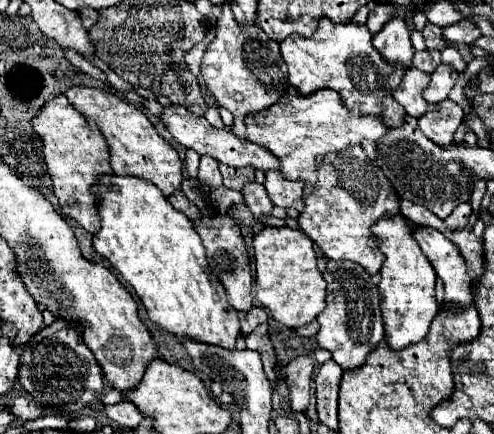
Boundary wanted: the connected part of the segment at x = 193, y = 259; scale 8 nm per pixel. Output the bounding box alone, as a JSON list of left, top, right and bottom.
[91,174,239,350]

